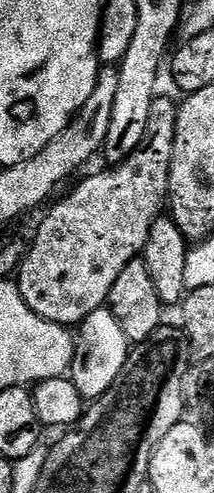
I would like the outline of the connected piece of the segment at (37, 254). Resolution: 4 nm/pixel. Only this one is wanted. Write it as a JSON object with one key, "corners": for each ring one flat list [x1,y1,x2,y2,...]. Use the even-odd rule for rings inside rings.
{"corners":[[162,95,155,96,140,147,136,147,128,159,113,166,109,170,110,177,101,177,98,173,91,177,83,176,83,181,39,223,34,242,29,242,26,258,16,274,20,295,33,313,57,325,77,327,88,315,92,315,92,311,103,308,109,302,112,287,116,279,120,279,120,271,124,271,128,263,141,258,148,243,148,231,152,231,152,223,167,204,177,118,178,105]]}

